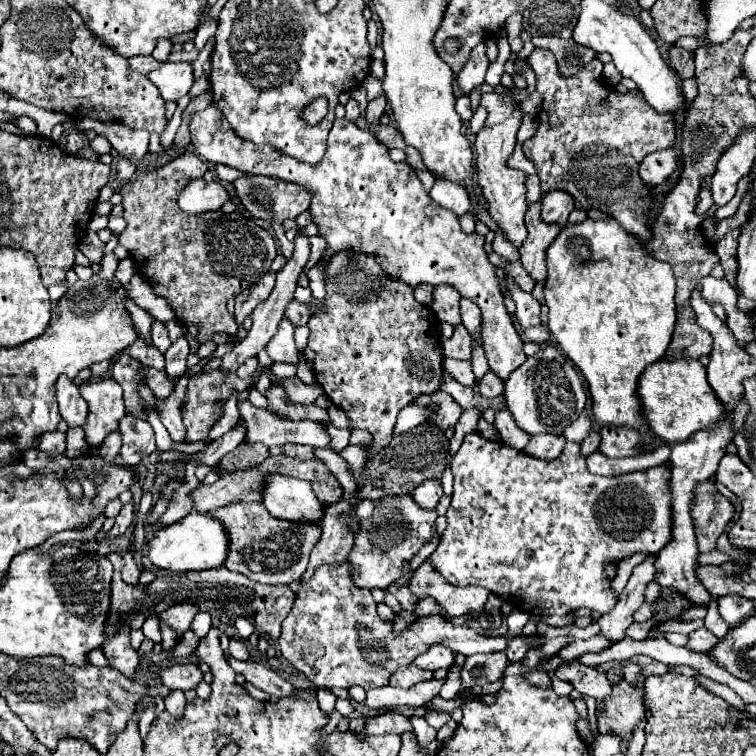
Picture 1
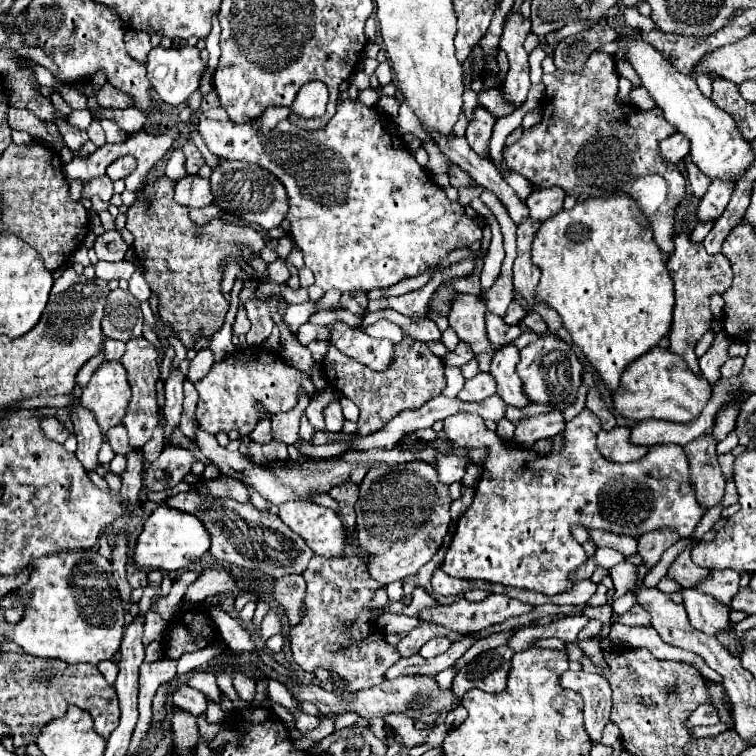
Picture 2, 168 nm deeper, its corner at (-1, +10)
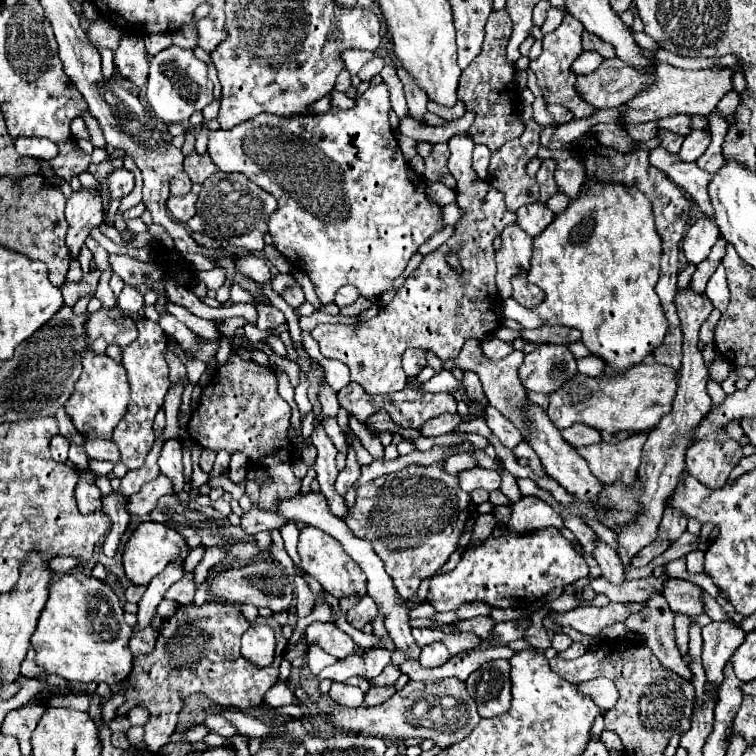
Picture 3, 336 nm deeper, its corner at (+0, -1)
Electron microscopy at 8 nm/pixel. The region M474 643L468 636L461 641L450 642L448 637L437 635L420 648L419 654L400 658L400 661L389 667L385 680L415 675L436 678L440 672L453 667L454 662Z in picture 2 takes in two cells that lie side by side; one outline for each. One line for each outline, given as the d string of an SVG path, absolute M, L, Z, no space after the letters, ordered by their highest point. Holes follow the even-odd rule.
M437 635L427 641L426 644L420 648L419 654L426 659L431 659L431 657L437 657L440 654L445 653L450 645L451 642L448 637Z
M467 636L462 638L461 641L451 642L450 647L445 653L437 657L431 657L431 659L426 659L420 654L400 658L400 661L397 661L392 667L387 669L385 680L393 680L400 676L415 675L436 678L440 672L453 667L454 662L460 659L474 643L475 641L469 639Z

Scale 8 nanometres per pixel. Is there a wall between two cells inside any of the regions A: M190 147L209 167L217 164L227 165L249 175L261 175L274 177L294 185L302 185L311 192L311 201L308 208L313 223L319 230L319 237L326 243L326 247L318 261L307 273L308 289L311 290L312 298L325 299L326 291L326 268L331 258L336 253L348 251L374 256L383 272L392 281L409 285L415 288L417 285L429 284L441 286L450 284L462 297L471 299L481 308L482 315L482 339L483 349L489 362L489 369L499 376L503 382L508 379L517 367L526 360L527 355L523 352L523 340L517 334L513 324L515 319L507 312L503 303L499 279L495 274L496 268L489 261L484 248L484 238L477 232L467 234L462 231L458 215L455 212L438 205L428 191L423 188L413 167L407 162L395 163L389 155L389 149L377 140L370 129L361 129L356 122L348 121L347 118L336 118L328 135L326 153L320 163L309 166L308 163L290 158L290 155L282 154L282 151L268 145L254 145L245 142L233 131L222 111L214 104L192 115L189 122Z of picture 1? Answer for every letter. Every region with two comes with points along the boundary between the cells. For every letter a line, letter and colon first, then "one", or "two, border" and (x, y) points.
A: one

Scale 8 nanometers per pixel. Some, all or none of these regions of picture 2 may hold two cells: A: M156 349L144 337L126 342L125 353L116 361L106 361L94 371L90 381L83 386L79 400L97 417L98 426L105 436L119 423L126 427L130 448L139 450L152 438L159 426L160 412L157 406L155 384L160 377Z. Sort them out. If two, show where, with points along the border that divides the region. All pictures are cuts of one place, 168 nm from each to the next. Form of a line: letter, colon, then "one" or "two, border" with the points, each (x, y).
A: two, border (120, 360), (130, 387), (130, 399), (122, 422)

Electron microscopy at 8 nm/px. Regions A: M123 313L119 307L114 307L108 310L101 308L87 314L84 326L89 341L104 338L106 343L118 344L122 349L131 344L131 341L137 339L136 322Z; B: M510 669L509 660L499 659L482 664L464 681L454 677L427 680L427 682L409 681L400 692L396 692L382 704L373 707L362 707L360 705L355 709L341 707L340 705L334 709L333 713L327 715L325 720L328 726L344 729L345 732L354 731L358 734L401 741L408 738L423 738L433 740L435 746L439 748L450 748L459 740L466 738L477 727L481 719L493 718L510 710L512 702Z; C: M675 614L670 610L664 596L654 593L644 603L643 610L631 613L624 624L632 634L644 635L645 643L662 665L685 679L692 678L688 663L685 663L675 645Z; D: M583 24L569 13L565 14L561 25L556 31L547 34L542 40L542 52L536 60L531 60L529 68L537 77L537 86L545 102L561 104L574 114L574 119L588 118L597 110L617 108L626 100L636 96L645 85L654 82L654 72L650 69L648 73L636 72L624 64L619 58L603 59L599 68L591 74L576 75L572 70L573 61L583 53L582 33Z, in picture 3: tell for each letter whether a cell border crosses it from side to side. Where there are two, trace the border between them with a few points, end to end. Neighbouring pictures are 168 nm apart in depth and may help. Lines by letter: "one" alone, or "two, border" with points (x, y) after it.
A: one
B: two, border (464, 681), (468, 694), (475, 702), (478, 714), (482, 718)
C: one
D: two, border (577, 75), (574, 83), (575, 90), (586, 103), (596, 110)

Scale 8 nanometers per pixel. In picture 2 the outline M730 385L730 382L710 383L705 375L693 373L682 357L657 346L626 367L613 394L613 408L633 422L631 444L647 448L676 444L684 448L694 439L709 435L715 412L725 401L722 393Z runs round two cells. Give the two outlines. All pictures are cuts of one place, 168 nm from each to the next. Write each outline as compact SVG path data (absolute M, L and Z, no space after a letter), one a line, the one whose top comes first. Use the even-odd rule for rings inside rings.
M662 347L650 349L626 367L620 386L613 394L613 408L632 422L661 419L673 423L694 421L712 396L713 383L693 373L682 357Z
M730 382L713 384L712 396L705 409L690 423L673 423L661 419L644 419L633 422L629 440L634 445L645 445L647 448L660 444L676 444L681 447L689 445L694 439L708 436L714 422L715 412L723 406L725 398L722 393L730 389Z

